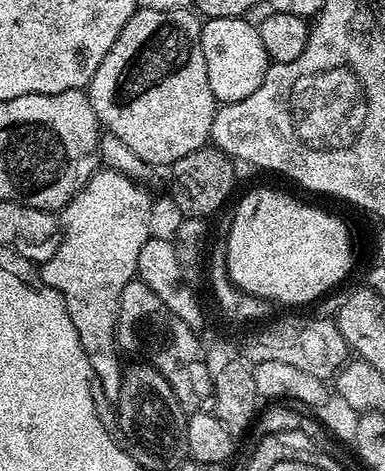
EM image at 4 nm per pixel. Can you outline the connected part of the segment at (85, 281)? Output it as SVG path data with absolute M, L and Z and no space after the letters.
M107 168L95 172L61 209L59 247L40 268L42 280L64 298L101 395L103 392L110 402L119 398L124 371L117 345L120 298L124 286L135 279L140 249L151 237L153 205L153 199L150 200L149 194L131 177Z

